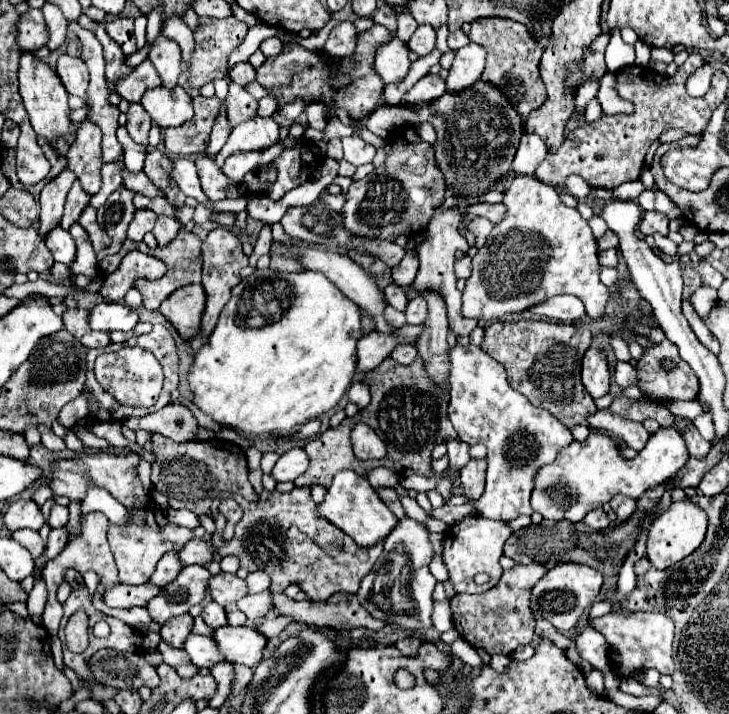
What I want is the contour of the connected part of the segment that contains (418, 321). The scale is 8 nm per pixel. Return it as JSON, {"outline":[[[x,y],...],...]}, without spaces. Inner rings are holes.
{"outline":[[[422,297],[409,300],[405,315],[408,324],[422,325],[426,319],[426,301]]]}

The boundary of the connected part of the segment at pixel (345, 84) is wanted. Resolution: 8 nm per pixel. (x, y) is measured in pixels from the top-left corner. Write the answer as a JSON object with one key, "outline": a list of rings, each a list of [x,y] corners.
{"outline":[[[374,25],[370,31],[360,33],[356,53],[352,55],[352,59],[356,61],[356,67],[346,73],[340,73],[334,65],[324,63],[318,57],[318,53],[308,51],[298,43],[286,43],[284,51],[280,55],[270,57],[262,67],[256,69],[256,73],[258,73],[256,81],[262,83],[264,87],[268,87],[272,95],[278,95],[280,105],[284,105],[296,97],[304,97],[306,105],[310,105],[312,101],[320,101],[332,111],[344,107],[344,109],[348,109],[352,119],[362,121],[376,111],[376,107],[382,101],[382,91],[386,85],[386,83],[382,83],[382,79],[378,79],[378,73],[374,71],[374,51],[378,47],[382,47],[382,43],[388,43],[392,37],[394,37],[394,33],[386,31],[386,27],[382,27],[382,25]]]}

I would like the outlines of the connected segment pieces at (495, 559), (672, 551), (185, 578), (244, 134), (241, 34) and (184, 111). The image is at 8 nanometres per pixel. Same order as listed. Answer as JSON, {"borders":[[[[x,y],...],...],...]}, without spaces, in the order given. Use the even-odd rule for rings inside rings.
{"borders":[[[[470,515],[446,531],[442,556],[449,571],[449,580],[454,581],[454,588],[458,593],[484,593],[498,583],[502,575],[502,567],[500,567],[502,547],[512,533],[514,531],[506,521],[482,519],[482,515]],[[476,573],[488,573],[490,581],[484,585],[476,585],[474,583]]],[[[690,499],[674,501],[666,511],[662,511],[654,523],[650,525],[648,533],[648,559],[656,569],[668,569],[670,565],[682,561],[686,555],[692,555],[706,535],[706,513]]],[[[188,565],[182,569],[158,597],[148,603],[148,613],[154,621],[166,623],[170,617],[186,613],[192,605],[198,605],[208,593],[210,571],[200,565]]],[[[252,117],[240,123],[238,127],[234,127],[226,145],[214,157],[214,161],[218,163],[218,167],[222,167],[222,161],[232,153],[250,151],[250,149],[266,149],[280,139],[278,131],[280,127],[272,117]]],[[[202,17],[200,19],[200,27],[194,31],[196,37],[196,49],[194,55],[190,59],[190,67],[192,67],[192,75],[190,75],[190,85],[200,89],[202,85],[216,81],[216,79],[224,79],[228,75],[228,59],[230,53],[244,41],[246,37],[246,23],[234,19],[234,17],[226,17],[226,19],[210,19],[210,17]]],[[[176,85],[174,89],[150,89],[144,93],[140,103],[148,111],[152,121],[158,123],[162,129],[178,127],[194,117],[192,99],[180,85]]]]}

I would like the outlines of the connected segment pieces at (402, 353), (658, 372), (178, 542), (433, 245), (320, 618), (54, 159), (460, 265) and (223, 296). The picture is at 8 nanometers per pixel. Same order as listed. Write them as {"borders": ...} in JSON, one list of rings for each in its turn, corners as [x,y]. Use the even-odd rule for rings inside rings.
{"borders":[[[[404,343],[398,345],[398,347],[394,347],[394,351],[390,353],[390,357],[394,361],[398,361],[400,365],[410,365],[416,359],[416,355],[418,355],[416,347],[414,345],[404,345]]],[[[664,339],[660,345],[654,345],[652,349],[644,351],[636,369],[638,369],[638,377],[640,377],[638,387],[642,391],[646,391],[648,397],[654,401],[682,401],[682,399],[698,397],[698,379],[694,375],[694,371],[690,371],[686,361],[680,359],[678,349],[668,339]]],[[[82,451],[78,457],[68,459],[68,461],[56,461],[54,463],[54,473],[50,487],[56,495],[64,495],[70,501],[82,503],[88,491],[88,483],[94,483],[102,489],[106,489],[116,501],[120,501],[128,513],[130,519],[126,525],[110,525],[108,529],[108,539],[110,539],[110,549],[114,553],[118,571],[120,571],[120,583],[126,585],[140,585],[144,583],[142,577],[150,577],[154,573],[154,567],[158,559],[168,553],[168,551],[178,551],[178,547],[184,547],[194,537],[192,529],[178,527],[166,519],[166,513],[150,499],[148,491],[142,487],[136,467],[140,463],[140,457],[134,451],[128,453],[86,453]]],[[[436,207],[430,223],[428,223],[428,235],[424,239],[424,243],[418,247],[418,259],[420,259],[420,269],[416,275],[416,281],[412,283],[412,287],[416,287],[420,293],[424,291],[436,291],[444,297],[446,305],[448,305],[448,319],[450,319],[450,327],[456,333],[458,343],[468,345],[468,335],[470,331],[476,327],[476,321],[472,319],[464,319],[460,313],[462,307],[462,293],[456,289],[456,275],[454,275],[454,253],[458,249],[468,251],[468,243],[466,239],[458,233],[458,225],[460,225],[460,211],[458,209],[442,209]]],[[[274,593],[274,613],[276,615],[290,615],[296,621],[316,627],[332,627],[336,631],[366,627],[370,631],[382,629],[386,623],[374,619],[350,593],[332,595],[324,603],[314,601],[292,601],[284,593]]],[[[44,145],[42,149],[44,149],[44,153],[46,153],[46,159],[48,159],[50,165],[52,165],[52,171],[50,171],[48,179],[46,179],[46,181],[50,181],[50,179],[54,179],[54,177],[56,177],[56,175],[66,167],[66,159],[62,159],[62,157],[58,157],[54,151],[50,151],[48,145]]],[[[468,255],[456,261],[456,275],[458,275],[458,277],[468,279],[468,277],[470,277],[470,271],[472,271],[472,259],[470,259]]],[[[214,229],[208,233],[208,237],[202,243],[202,259],[204,259],[204,269],[202,269],[202,287],[206,291],[206,309],[200,321],[200,333],[208,337],[220,317],[220,311],[224,303],[230,299],[230,289],[240,283],[240,269],[248,265],[248,257],[242,253],[242,243],[238,235],[234,235],[228,229]]]]}

